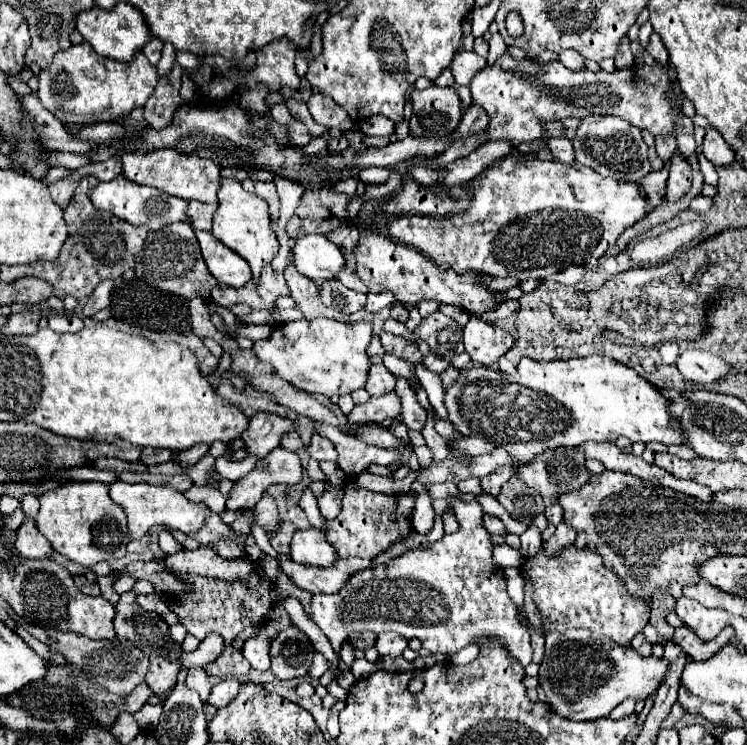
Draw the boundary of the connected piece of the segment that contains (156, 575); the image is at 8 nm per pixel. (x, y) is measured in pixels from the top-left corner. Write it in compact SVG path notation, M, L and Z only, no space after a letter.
M134 561L130 565L124 567L124 571L136 579L146 579L154 585L156 593L182 593L184 583L180 579L176 579L162 561Z

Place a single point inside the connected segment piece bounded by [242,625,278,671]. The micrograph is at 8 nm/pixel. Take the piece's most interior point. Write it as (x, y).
(257, 649)

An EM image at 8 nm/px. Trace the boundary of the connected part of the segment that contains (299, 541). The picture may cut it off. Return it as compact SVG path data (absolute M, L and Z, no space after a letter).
M310 527L304 531L296 531L290 543L288 557L294 563L330 567L334 563L334 547L326 541L324 531Z

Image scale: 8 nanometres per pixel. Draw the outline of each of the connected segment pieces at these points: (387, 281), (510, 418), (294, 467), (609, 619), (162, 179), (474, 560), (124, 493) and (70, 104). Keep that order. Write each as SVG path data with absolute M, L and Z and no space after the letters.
M374 229L360 231L360 239L352 253L356 257L356 273L372 293L390 291L394 293L396 301L406 305L416 305L422 299L434 299L438 303L462 307L472 315L480 315L506 301L506 297L500 297L498 291L492 291L482 283L482 273L466 271L466 275L458 275L456 271L450 271L450 267L438 267L422 253L404 247L392 237Z
M602 355L546 363L522 357L514 373L470 367L460 373L456 383L446 387L444 405L448 409L448 421L458 433L494 441L514 459L480 481L490 495L498 495L500 485L520 465L532 463L546 449L578 447L584 441L614 443L618 437L640 443L660 441L680 445L684 437L670 425L668 399L632 369Z
M274 449L262 457L256 467L242 479L234 481L234 487L228 497L230 509L252 509L264 491L274 483L296 485L302 479L302 465L294 451Z
M566 545L558 555L550 557L540 549L534 557L526 559L522 565L524 577L524 605L522 615L530 627L548 631L566 631L566 629L590 629L602 633L620 645L628 645L634 635L638 635L650 621L650 603L634 599L626 591L622 577L608 571L602 565L602 557L584 547L576 549Z
M152 151L150 155L142 153L124 153L122 155L122 175L138 185L156 187L168 195L182 199L196 199L202 203L216 205L216 191L220 181L220 167L214 161L198 159L198 155L178 155L178 151Z
M462 501L460 531L452 533L450 537L442 537L424 551L412 549L386 565L356 573L354 577L350 577L350 581L344 585L340 593L312 595L312 621L330 639L334 651L340 651L342 639L346 639L352 631L394 631L406 635L408 639L418 637L424 649L428 649L430 653L444 655L458 653L462 647L474 643L474 639L482 635L498 635L502 637L508 651L526 667L532 661L530 633L518 621L518 605L508 597L504 571L496 571L498 565L492 561L494 545L490 541L488 531L482 525L482 515L484 511L476 501Z
M118 481L114 485L108 487L108 495L114 503L118 503L124 511L126 511L126 517L128 517L128 533L130 533L130 539L140 539L148 533L150 527L154 525L160 525L160 527L174 527L182 533L196 533L206 517L210 515L210 509L202 503L192 503L188 501L180 491L172 489L172 487L154 487L154 485L148 485L148 483L136 483L136 485L130 485L130 483L124 483L124 481Z
M78 43L54 55L54 61L48 69L42 69L38 79L40 89L36 95L52 115L60 121L92 125L98 121L114 121L136 107L144 107L158 83L158 73L142 51L130 63L122 63L100 57L88 43Z

